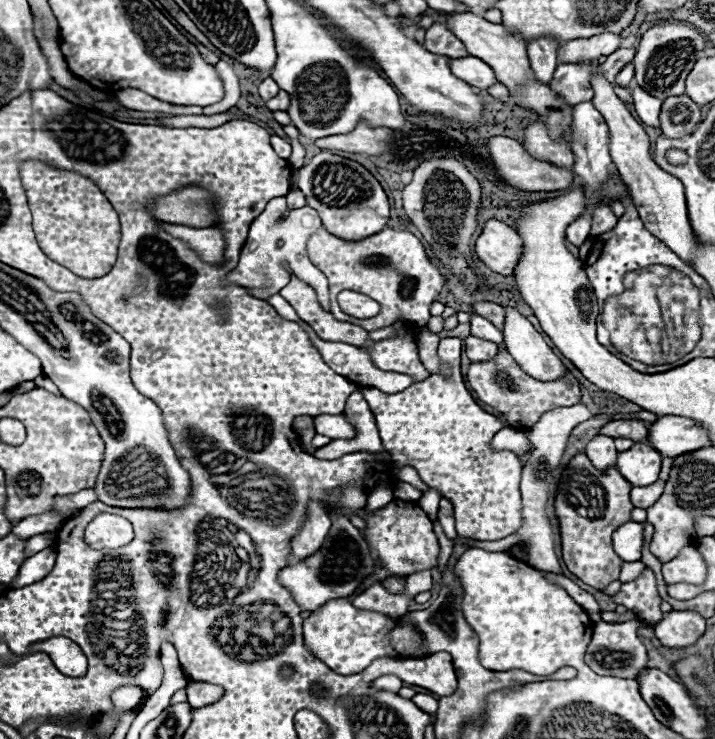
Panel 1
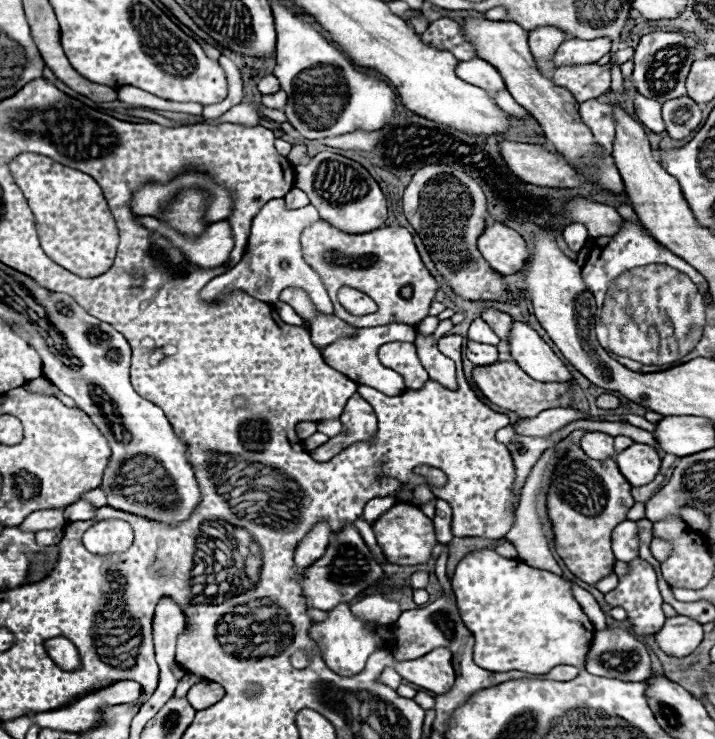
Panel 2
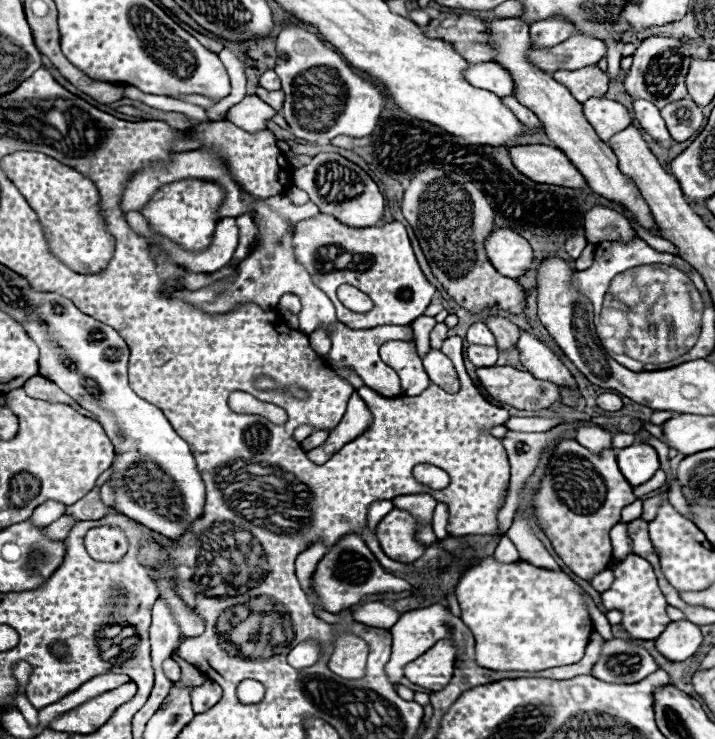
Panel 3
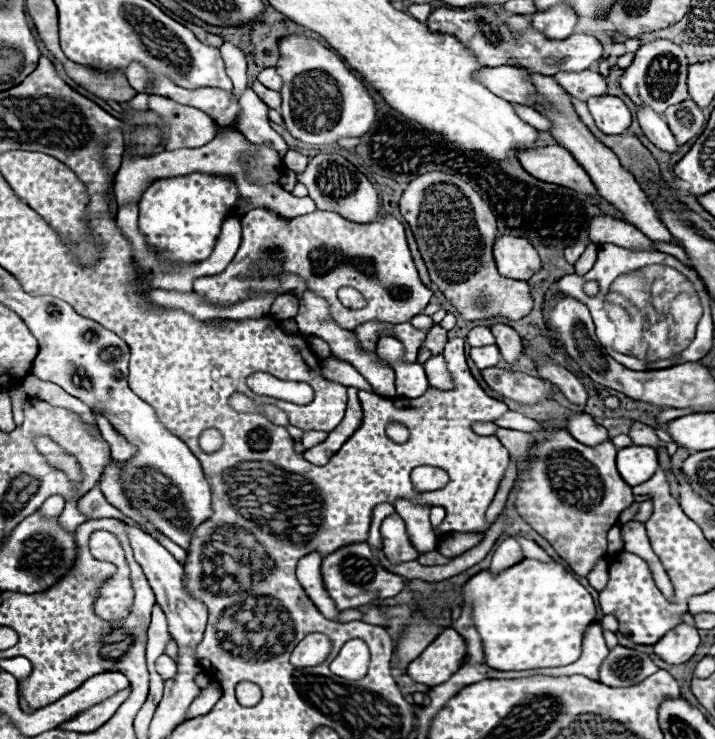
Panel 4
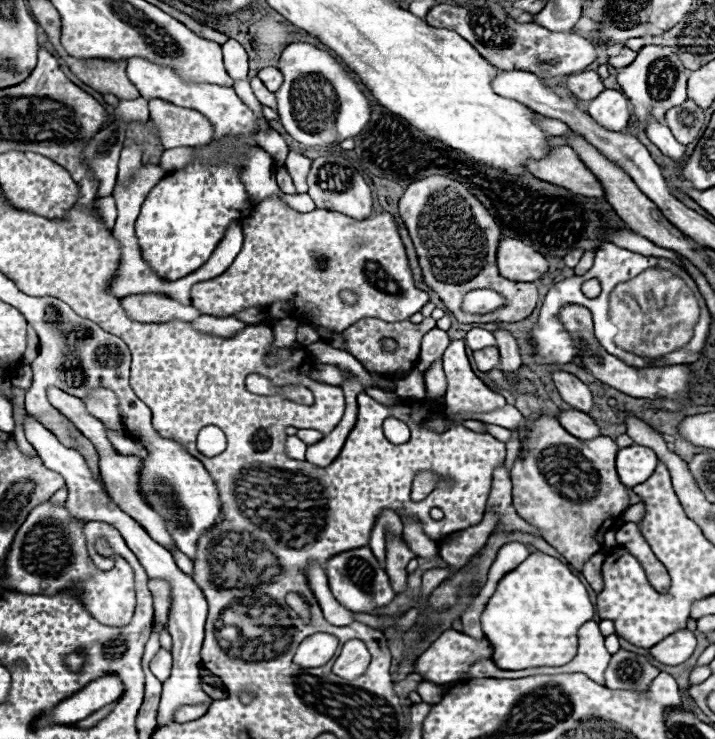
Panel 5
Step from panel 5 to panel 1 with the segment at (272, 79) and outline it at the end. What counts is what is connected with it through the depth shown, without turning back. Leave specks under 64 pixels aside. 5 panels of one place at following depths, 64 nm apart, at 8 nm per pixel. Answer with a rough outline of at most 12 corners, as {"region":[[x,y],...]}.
{"region":[[272,78],[260,84],[262,100],[276,96],[280,88]]}

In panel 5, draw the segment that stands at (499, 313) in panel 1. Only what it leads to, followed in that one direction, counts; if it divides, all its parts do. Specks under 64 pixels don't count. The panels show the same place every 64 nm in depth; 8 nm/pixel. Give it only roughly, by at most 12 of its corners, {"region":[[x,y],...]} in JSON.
{"region":[[496,330],[500,370],[514,376],[522,364],[518,342],[508,330]]}

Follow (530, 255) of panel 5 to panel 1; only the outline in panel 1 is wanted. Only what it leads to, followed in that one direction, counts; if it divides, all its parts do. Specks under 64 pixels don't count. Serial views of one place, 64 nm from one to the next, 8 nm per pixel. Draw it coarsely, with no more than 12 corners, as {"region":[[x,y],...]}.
{"region":[[496,218],[474,250],[490,270],[512,276],[522,240]]}

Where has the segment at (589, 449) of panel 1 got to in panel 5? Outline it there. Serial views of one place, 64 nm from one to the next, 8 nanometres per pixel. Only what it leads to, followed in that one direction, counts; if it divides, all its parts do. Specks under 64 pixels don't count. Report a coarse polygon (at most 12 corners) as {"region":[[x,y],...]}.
{"region":[[562,410],[560,424],[580,440],[602,436],[586,412]]}

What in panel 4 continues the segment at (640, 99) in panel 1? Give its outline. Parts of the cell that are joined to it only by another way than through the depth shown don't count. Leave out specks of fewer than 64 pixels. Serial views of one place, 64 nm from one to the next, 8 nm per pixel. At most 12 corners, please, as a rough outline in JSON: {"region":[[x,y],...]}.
{"region":[[636,106],[644,134],[660,150],[678,148],[666,120],[652,108]]}

